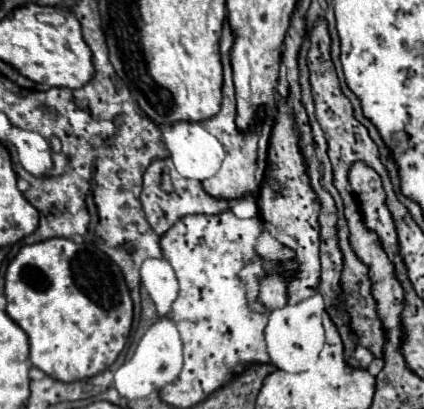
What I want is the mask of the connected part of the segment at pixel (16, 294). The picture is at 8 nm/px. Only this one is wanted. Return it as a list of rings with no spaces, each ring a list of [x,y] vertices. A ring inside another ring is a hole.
[[[46,239],[24,245],[6,269],[6,313],[30,339],[30,363],[58,381],[90,379],[106,371],[124,349],[132,325],[132,299],[120,269],[92,245]]]

